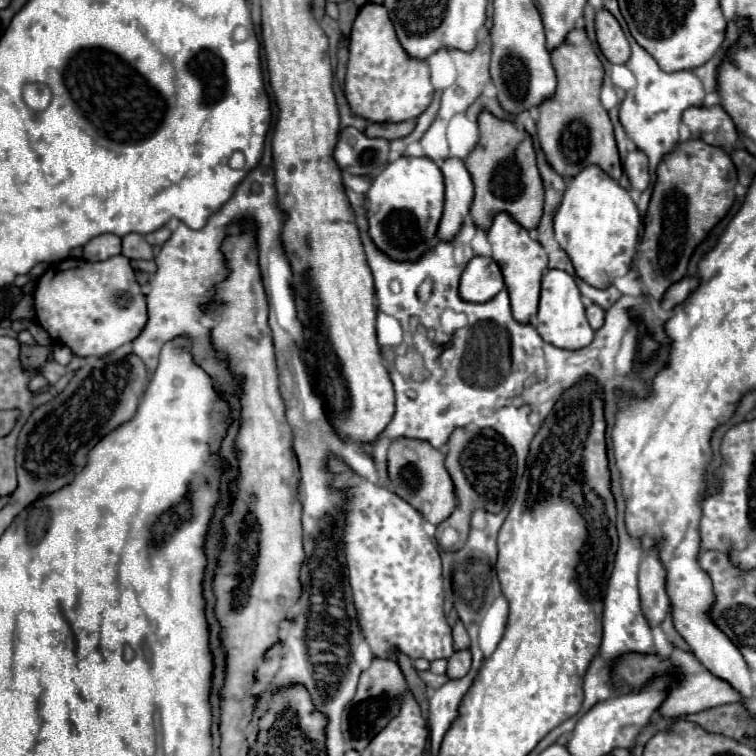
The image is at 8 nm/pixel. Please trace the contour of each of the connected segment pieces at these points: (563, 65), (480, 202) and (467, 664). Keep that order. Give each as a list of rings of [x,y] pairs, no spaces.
[[[575,29],[571,39],[563,41],[563,45],[551,53],[551,61],[557,73],[557,91],[549,103],[543,103],[539,107],[537,123],[539,143],[547,157],[547,163],[565,179],[575,177],[589,165],[597,165],[611,179],[619,181],[623,169],[613,137],[613,125],[599,101],[603,65],[595,55],[585,31]]]
[[[487,111],[479,115],[479,133],[479,143],[465,163],[473,185],[477,185],[479,191],[475,191],[471,205],[473,223],[481,229],[489,229],[491,225],[487,225],[487,221],[491,221],[497,213],[507,213],[527,231],[535,229],[543,215],[543,183],[537,171],[535,149],[529,133],[509,121],[493,117]]]
[[[455,651],[453,657],[449,657],[449,665],[447,665],[447,677],[449,679],[461,679],[467,675],[467,671],[471,669],[471,653],[465,651]]]

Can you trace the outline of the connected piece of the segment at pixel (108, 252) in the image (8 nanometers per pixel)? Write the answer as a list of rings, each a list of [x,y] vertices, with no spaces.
[[[111,233],[99,235],[99,237],[91,239],[83,247],[83,251],[85,251],[87,261],[105,261],[105,259],[121,253],[121,237],[111,235]]]

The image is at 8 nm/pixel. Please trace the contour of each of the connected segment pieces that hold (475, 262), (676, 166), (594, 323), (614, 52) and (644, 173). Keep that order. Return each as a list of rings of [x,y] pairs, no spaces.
[[[475,255],[461,275],[459,297],[469,303],[485,303],[493,299],[503,287],[503,275],[497,263],[493,263],[491,257]]]
[[[701,139],[679,141],[677,147],[661,159],[649,211],[645,215],[645,233],[633,263],[633,269],[647,287],[647,295],[661,301],[667,287],[687,273],[687,263],[695,247],[733,205],[735,185],[737,169],[729,153]]]
[[[589,305],[587,307],[587,321],[595,331],[603,325],[603,319],[605,319],[605,311],[599,305]]]
[[[601,9],[595,17],[595,31],[597,31],[597,43],[601,53],[607,57],[609,63],[625,63],[629,59],[629,43],[625,33],[621,31],[617,19]]]
[[[631,151],[623,163],[625,173],[629,175],[631,187],[637,191],[645,191],[649,185],[649,161],[645,159],[643,151]]]

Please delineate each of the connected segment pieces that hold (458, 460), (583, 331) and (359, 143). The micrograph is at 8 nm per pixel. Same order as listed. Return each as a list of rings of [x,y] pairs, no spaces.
[[[457,429],[449,437],[449,453],[445,459],[445,467],[453,479],[455,495],[457,495],[457,507],[451,513],[449,519],[445,519],[437,527],[437,535],[441,535],[447,527],[453,527],[459,533],[459,541],[451,547],[441,547],[443,551],[457,551],[465,545],[469,535],[469,519],[475,509],[487,509],[491,513],[501,511],[501,507],[509,501],[511,493],[515,491],[517,483],[517,457],[513,447],[493,429]]]
[[[547,269],[541,281],[541,299],[539,299],[539,335],[559,347],[559,349],[583,349],[585,343],[589,343],[593,339],[593,329],[585,327],[585,307],[581,303],[581,293],[575,285],[575,279],[565,273],[565,271],[557,271],[557,269]]]
[[[347,127],[339,135],[335,161],[341,169],[351,171],[353,175],[367,175],[373,179],[389,161],[389,141],[371,139],[355,127]]]

